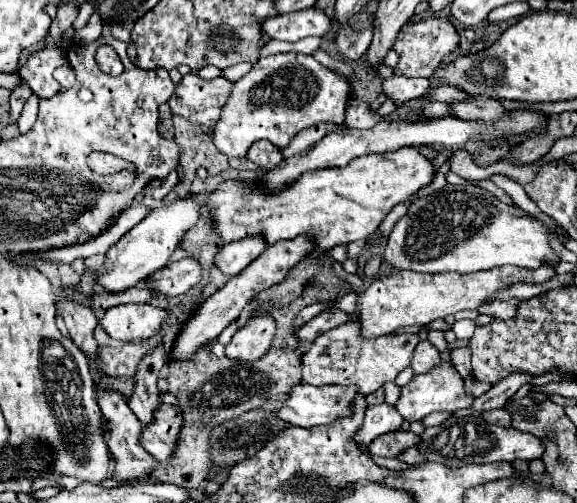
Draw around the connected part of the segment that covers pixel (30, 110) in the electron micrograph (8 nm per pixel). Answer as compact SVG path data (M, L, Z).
M35 94L25 102L23 114L21 114L19 122L17 122L17 126L19 126L19 132L21 132L21 134L25 134L25 132L29 132L29 130L31 130L31 126L33 126L33 122L35 122L35 118L37 118L37 102L39 102L39 98L37 98Z

